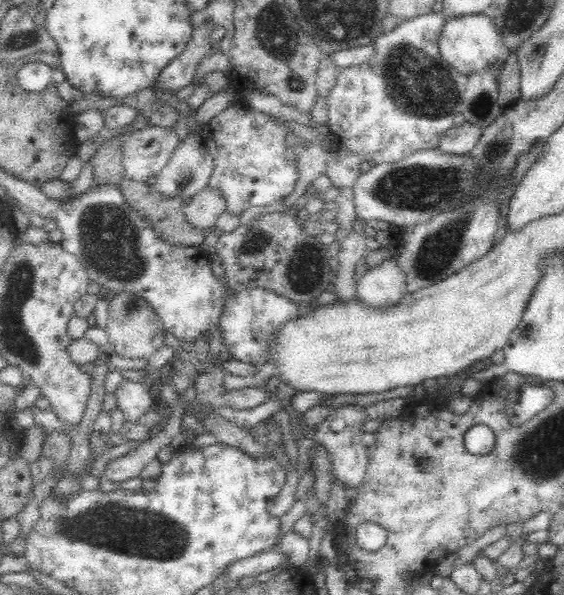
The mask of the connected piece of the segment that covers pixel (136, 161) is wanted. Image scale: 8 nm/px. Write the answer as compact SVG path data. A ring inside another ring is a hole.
M150 125L128 135L120 147L124 178L147 182L167 166L179 144L175 128Z

